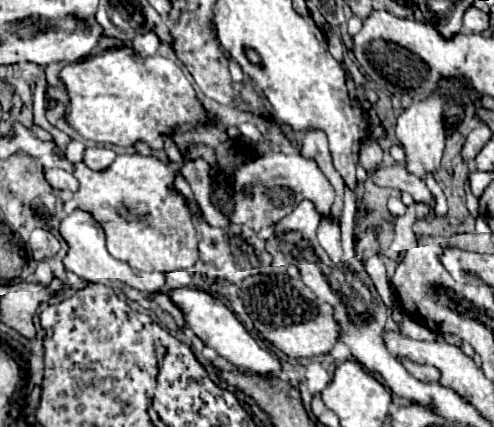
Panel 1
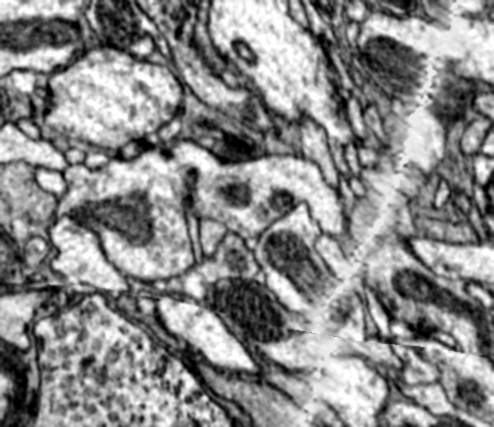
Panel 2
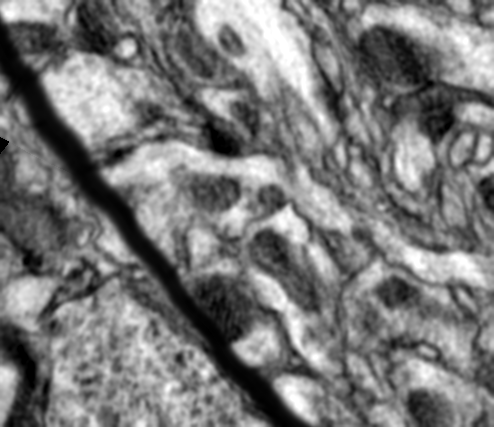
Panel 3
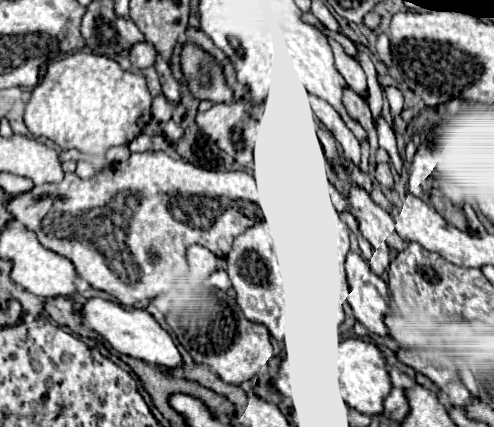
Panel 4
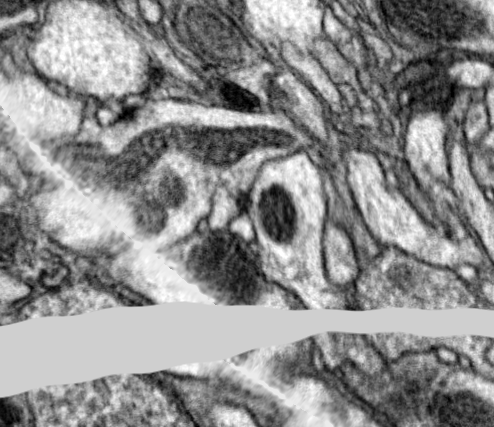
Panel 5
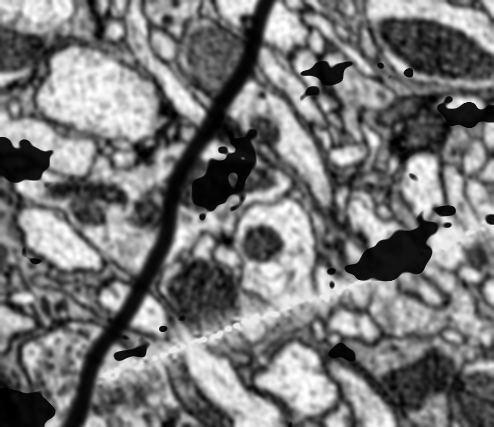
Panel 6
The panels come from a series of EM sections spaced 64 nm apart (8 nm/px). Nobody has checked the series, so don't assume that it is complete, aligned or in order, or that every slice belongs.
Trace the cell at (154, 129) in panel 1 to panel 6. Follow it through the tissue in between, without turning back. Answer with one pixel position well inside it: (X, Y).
(89, 92)

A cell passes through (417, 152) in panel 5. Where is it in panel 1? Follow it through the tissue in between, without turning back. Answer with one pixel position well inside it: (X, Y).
(421, 128)

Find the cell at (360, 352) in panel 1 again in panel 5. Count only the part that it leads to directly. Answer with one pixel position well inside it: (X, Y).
(288, 211)

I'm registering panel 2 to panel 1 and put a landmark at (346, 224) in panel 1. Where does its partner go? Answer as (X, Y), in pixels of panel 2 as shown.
(344, 229)

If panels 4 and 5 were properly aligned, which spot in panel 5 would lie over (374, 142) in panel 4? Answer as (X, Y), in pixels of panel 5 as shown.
(359, 94)

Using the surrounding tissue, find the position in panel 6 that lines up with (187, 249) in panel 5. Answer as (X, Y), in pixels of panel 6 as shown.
(170, 277)

